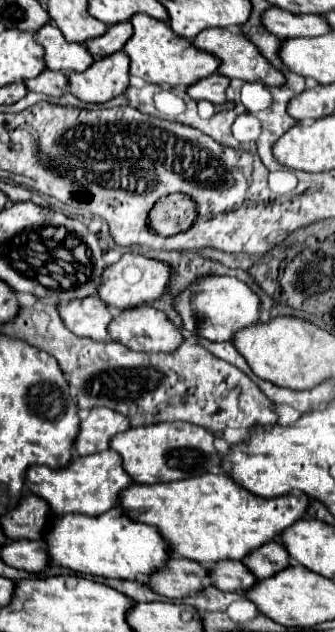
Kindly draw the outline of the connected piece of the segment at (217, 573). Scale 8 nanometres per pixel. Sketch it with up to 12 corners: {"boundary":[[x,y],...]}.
{"boundary":[[216,563],[210,571],[220,591],[246,593],[258,583],[244,563]]}

